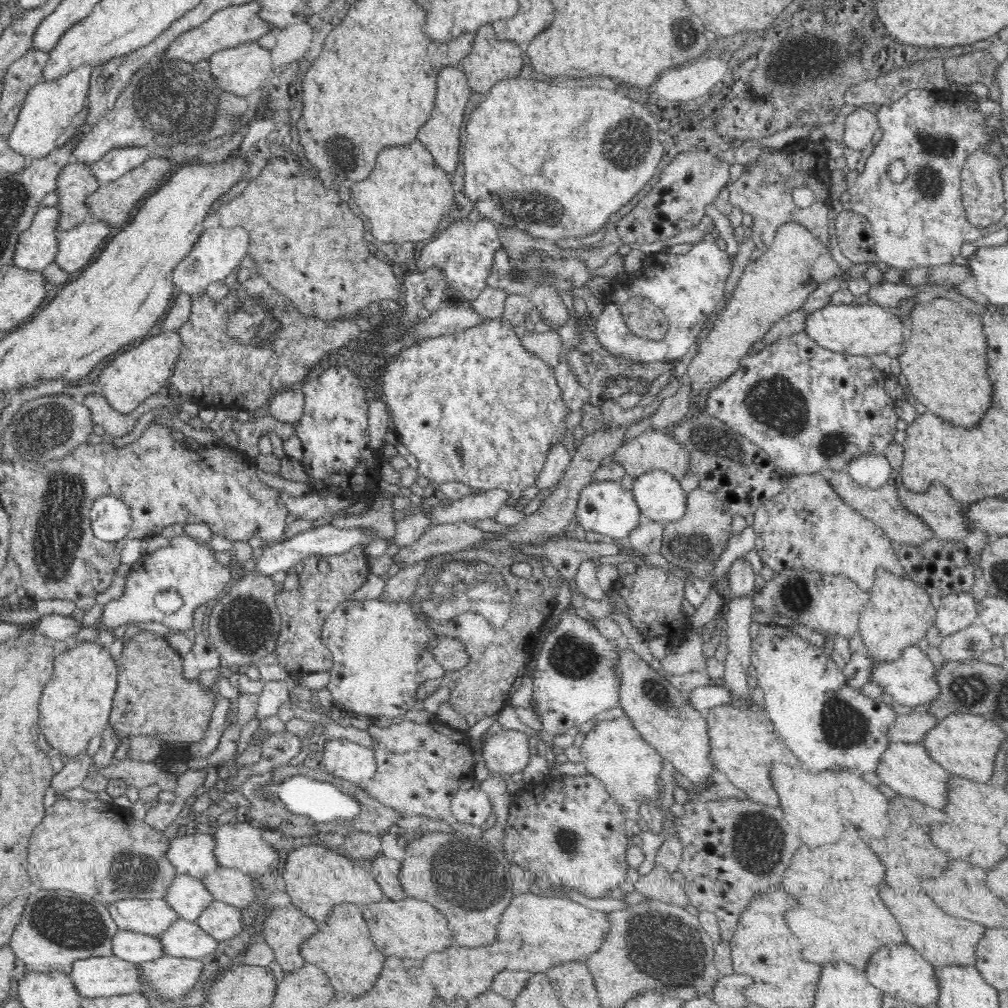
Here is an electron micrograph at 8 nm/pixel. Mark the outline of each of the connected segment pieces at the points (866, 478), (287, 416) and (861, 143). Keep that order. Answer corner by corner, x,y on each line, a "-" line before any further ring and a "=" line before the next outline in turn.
863,455
848,462
845,470
857,484
878,488
889,483
892,466
884,455
=
287,389
275,394
269,404
270,416
281,423
298,423
304,415
304,393
300,389
=
858,110
854,114
850,114
846,118
842,137
848,151
858,150
860,152
864,150
872,142
878,127
874,112
870,112
868,115
868,112

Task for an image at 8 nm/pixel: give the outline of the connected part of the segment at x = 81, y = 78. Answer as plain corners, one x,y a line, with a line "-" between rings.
82,65
66,76
54,81
43,81
32,87
26,95
17,121
10,133
9,147
28,159
45,157
55,149
58,136
72,124
72,118
82,112
86,104
88,89
93,70
91,66

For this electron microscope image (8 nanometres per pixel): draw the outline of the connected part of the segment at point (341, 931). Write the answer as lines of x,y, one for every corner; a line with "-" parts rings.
351,903
337,905
324,922
326,927
300,946
305,963
322,968
338,992
356,996
368,992
382,972
384,955
371,939
361,908

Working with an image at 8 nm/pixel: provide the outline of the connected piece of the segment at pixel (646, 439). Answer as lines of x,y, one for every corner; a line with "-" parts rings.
647,429
619,448
613,461
618,462
632,477
652,469
666,471
681,481
688,476
688,450
683,448
668,431

